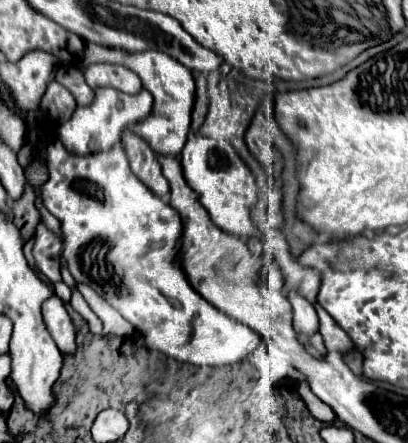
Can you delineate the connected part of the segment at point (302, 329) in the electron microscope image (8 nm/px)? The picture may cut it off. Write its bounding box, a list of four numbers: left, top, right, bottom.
[288,294,318,336]

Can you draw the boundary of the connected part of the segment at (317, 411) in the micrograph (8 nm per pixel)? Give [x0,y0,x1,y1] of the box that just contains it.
[298,382,336,422]

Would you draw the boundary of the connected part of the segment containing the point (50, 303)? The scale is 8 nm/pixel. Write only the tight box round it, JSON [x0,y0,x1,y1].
[42,296,76,352]

